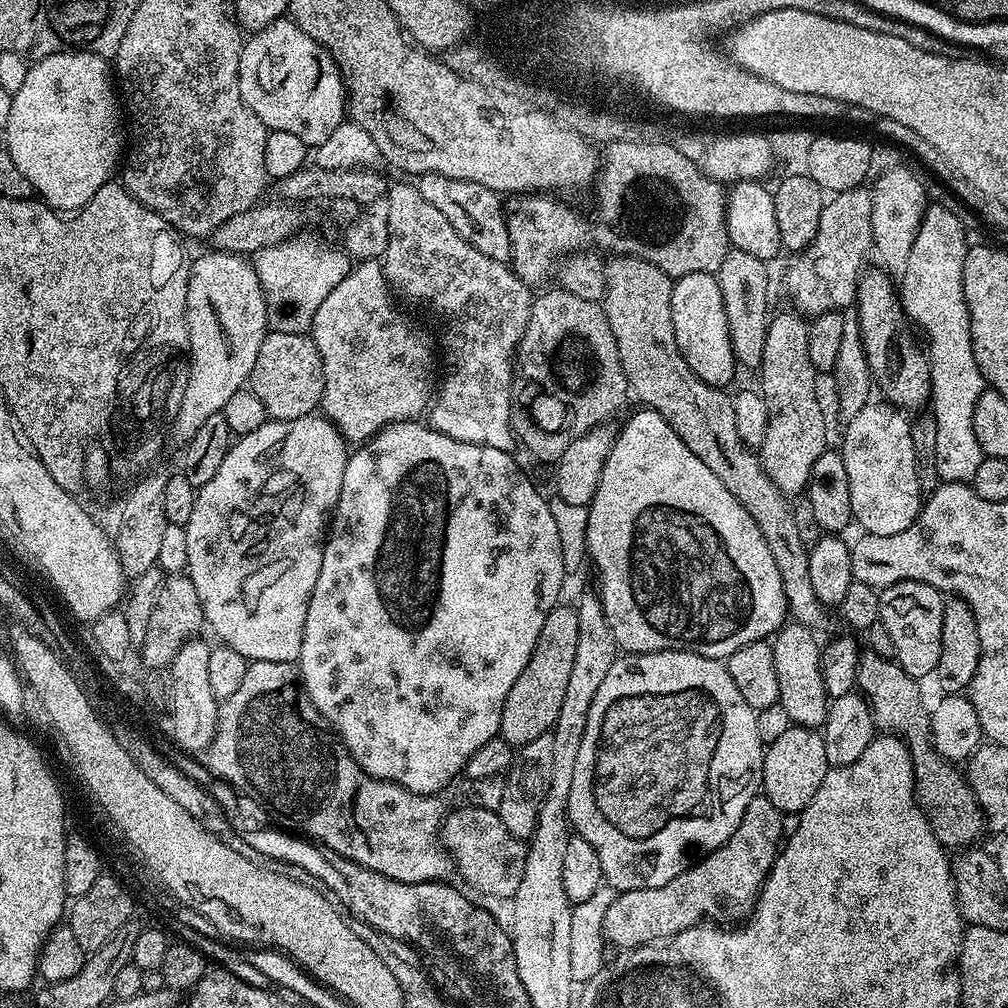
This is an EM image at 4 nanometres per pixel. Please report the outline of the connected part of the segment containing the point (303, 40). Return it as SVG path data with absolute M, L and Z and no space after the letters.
M288 18L275 20L248 37L240 49L240 89L246 106L250 106L250 110L254 110L254 114L258 114L258 118L262 118L262 122L273 132L286 130L286 134L302 138L302 142L309 146L326 142L326 138L346 120L344 77L340 75L335 60L328 54L320 56L322 46L318 41L307 36Z

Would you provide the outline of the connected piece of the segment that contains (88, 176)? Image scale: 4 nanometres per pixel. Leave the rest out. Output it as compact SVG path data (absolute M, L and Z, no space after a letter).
M69 50L66 52L56 52L52 56L41 56L29 67L26 74L26 82L16 92L12 93L12 105L10 106L10 118L2 125L4 132L3 147L7 149L14 163L19 170L25 174L27 181L33 187L35 195L39 197L48 207L56 209L61 214L72 214L84 208L92 201L94 194L102 190L102 186L117 175L122 164L122 148L120 152L120 116L122 120L122 108L118 103L118 92L114 87L114 76L110 71L110 64L105 57L96 56L92 52L82 52L79 50Z

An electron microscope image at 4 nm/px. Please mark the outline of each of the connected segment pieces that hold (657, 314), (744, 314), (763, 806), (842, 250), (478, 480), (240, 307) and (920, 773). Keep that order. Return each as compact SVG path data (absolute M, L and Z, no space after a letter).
M616 254L613 257L604 264L602 307L610 322L610 330L614 330L614 342L618 342L618 358L631 395L637 396L643 407L662 414L678 438L682 438L682 442L686 442L686 446L710 466L718 482L738 498L746 514L750 514L758 530L762 530L766 546L770 546L774 566L778 566L778 574L782 574L782 588L791 619L797 624L816 626L824 616L826 605L810 582L808 549L798 534L792 508L760 465L759 455L754 454L739 437L733 397L727 396L723 387L698 378L678 350L670 310L673 277L637 256Z
M729 247L722 266L714 273L718 286L722 290L722 302L726 306L726 326L730 330L730 346L736 355L737 365L744 364L752 370L759 369L762 362L762 350L766 346L768 333L768 268L765 261L746 254L746 250Z
M758 794L750 802L750 806L746 810L746 814L742 818L742 822L738 826L738 830L734 830L734 834L730 834L730 838L722 846L718 846L714 851L701 855L691 866L684 869L678 874L678 878L670 878L670 882L666 882L666 886L658 886L657 888L643 888L642 890L630 890L629 892L621 892L617 895L616 901L610 906L610 910L606 910L606 918L604 919L604 939L609 945L612 944L616 950L627 950L630 948L640 948L644 944L654 944L663 942L671 937L677 936L682 930L697 927L701 923L700 920L704 915L708 915L712 922L724 922L720 920L740 920L751 917L756 911L756 902L760 899L760 892L764 888L764 881L768 879L768 873L772 870L772 864L782 847L782 813L778 810L778 806L774 806L774 802L770 802L770 798L766 798L763 794Z
M861 186L835 193L825 203L818 232L804 251L791 257L792 261L784 272L784 288L792 299L791 307L797 313L811 318L821 316L823 312L847 309L847 304L849 307L853 303L856 284L865 267L864 255L873 247L871 202L871 191Z
M400 420L396 424L386 425L371 440L366 440L363 444L359 445L349 455L346 474L342 474L342 490L334 509L334 515L330 520L330 531L327 533L324 542L322 570L318 570L318 582L310 594L310 606L306 610L306 626L302 634L298 671L301 680L304 681L304 688L312 700L313 706L320 711L321 716L330 725L331 731L338 737L343 751L351 756L353 765L361 768L362 771L374 778L389 780L419 796L434 796L443 793L443 788L456 775L459 777L463 773L470 754L474 754L474 750L478 750L478 746L486 746L486 742L497 739L500 730L500 719L502 718L502 706L506 702L506 694L510 694L510 686L514 686L514 682L518 682L518 674L522 674L522 670L526 670L526 662L530 662L530 654L538 642L538 634L542 634L542 626L546 622L546 614L550 614L550 610L555 608L561 599L560 591L564 588L566 573L562 566L562 542L558 538L558 522L554 522L554 514L550 514L550 506L546 496L543 496L532 485L531 478L516 465L514 457L515 455L512 452L503 452L494 446L458 442L446 434L435 432L432 427L424 422Z
M208 250L205 256L196 256L192 260L194 274L190 274L188 307L192 332L189 341L192 344L192 364L196 364L196 368L192 368L192 384L188 384L188 396L184 396L184 408L180 408L180 420L176 420L173 445L187 446L194 434L198 434L202 422L223 412L226 401L247 385L248 375L254 370L254 362L258 359L258 346L262 346L269 331L268 300L264 297L264 287L260 284L255 267L244 260L247 259L243 255L215 250Z
M868 652L859 657L856 665L856 688L868 701L872 721L881 733L903 738L912 755L912 769L916 775L916 802L924 811L934 838L945 850L964 850L986 832L986 812L976 800L955 763L946 761L930 743L930 716L924 712L924 700L915 679L901 670L895 659Z

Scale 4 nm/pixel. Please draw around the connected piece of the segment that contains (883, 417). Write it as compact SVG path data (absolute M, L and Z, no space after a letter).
M870 402L858 412L850 421L845 423L846 430L840 446L843 456L851 494L851 510L856 524L860 524L863 531L889 536L901 533L915 523L922 507L922 493L917 484L916 458L914 444L912 444L912 427L901 411L895 410L893 405Z

